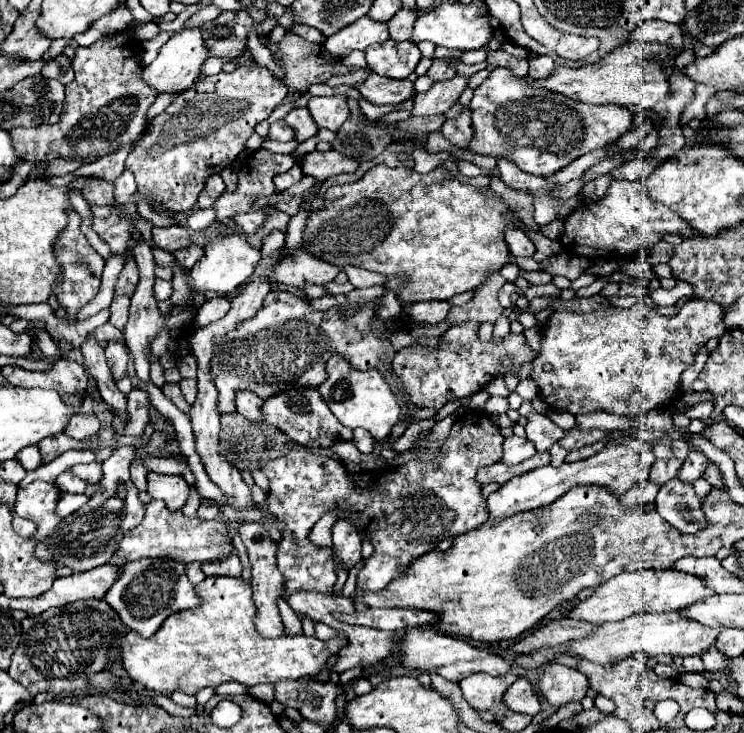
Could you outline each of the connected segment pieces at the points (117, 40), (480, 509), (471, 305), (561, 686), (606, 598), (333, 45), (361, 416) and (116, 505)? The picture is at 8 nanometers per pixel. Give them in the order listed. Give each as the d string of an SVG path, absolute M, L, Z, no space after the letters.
M115 33L89 47L77 47L73 57L75 79L65 85L65 105L55 125L9 131L15 155L23 161L49 161L55 157L79 161L99 159L119 149L121 143L135 143L145 131L145 113L157 93L141 79L141 47L135 39Z
M467 411L453 423L451 433L441 445L439 455L427 463L411 461L403 467L381 467L373 471L349 473L333 457L317 455L317 453L311 453L309 449L291 449L287 455L267 461L261 467L261 471L267 475L271 483L267 505L269 505L269 511L279 521L285 523L281 541L277 543L279 545L277 565L279 565L279 571L287 579L287 595L299 589L317 591L317 593L333 593L333 585L337 579L333 551L329 547L319 547L309 541L309 533L313 525L327 511L341 511L343 507L343 519L349 519L355 525L361 539L367 537L373 543L374 552L365 560L364 566L358 573L357 591L383 589L387 583L391 582L391 579L399 577L413 559L425 555L427 551L433 551L439 541L477 529L481 523L487 521L487 503L481 495L481 485L475 483L475 471L483 465L501 461L501 445L503 445L503 435L499 433L499 427L491 421L491 417L485 411Z
M493 271L487 275L481 287L475 289L473 299L465 305L453 305L447 313L447 321L477 321L477 323L495 323L503 307L497 301L499 289L505 285L505 279L501 277L499 271Z
M553 663L539 675L539 693L555 707L581 701L589 691L589 679L577 669Z
M633 571L633 573L621 573L615 579L609 579L607 583L599 585L591 597L581 601L575 609L569 611L567 617L577 621L589 621L589 623L605 623L605 621L621 621L625 617L637 615L637 613L665 613L665 611L679 611L683 607L689 607L691 603L715 595L709 587L703 587L695 575L687 575L681 571Z
M361 17L353 25L327 37L325 49L335 57L347 57L351 51L365 51L369 45L385 43L387 39L389 35L385 23L375 23L369 17Z
M339 355L329 357L327 381L319 387L319 393L327 403L327 407L333 411L333 415L345 427L349 429L363 427L379 443L385 443L391 437L391 429L399 421L399 403L393 391L389 389L387 381L375 369L367 369L367 371L353 369L345 359L339 359Z
M131 445L113 451L113 455L103 463L103 479L99 483L99 489L89 497L89 501L69 517L61 519L59 527L55 527L51 535L35 543L37 559L65 565L73 573L83 573L111 561L125 533L137 527L145 517L145 505L139 501L139 491L129 477L133 453L135 449Z

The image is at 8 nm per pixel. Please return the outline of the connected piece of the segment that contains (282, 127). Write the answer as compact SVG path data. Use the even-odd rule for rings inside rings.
M275 121L271 123L269 127L269 139L275 139L275 141L291 141L293 137L293 131L285 125L285 121Z

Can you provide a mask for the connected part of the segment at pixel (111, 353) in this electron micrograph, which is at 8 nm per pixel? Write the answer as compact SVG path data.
M107 343L105 347L105 355L107 355L107 365L111 369L111 377L113 381L121 381L127 369L127 349L123 343Z

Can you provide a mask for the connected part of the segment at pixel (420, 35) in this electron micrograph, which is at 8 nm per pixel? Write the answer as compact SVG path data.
M473 1L473 3L441 3L437 9L429 13L421 13L415 21L415 31L411 41L433 41L435 45L443 45L449 49L469 51L469 49L483 49L493 39L493 27L489 25L489 9L485 1Z

